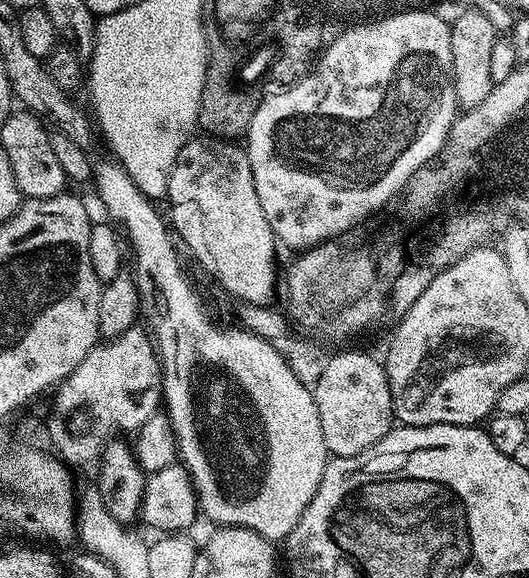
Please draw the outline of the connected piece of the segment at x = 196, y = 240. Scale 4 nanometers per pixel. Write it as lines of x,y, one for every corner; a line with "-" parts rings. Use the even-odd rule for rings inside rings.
192,138
177,154
173,170
169,174
166,203
171,203
169,224
182,247
195,255
195,260
224,288
245,304
270,305
275,296
275,248
277,241
261,210
257,198
257,186
253,186
253,170
246,147
222,138

